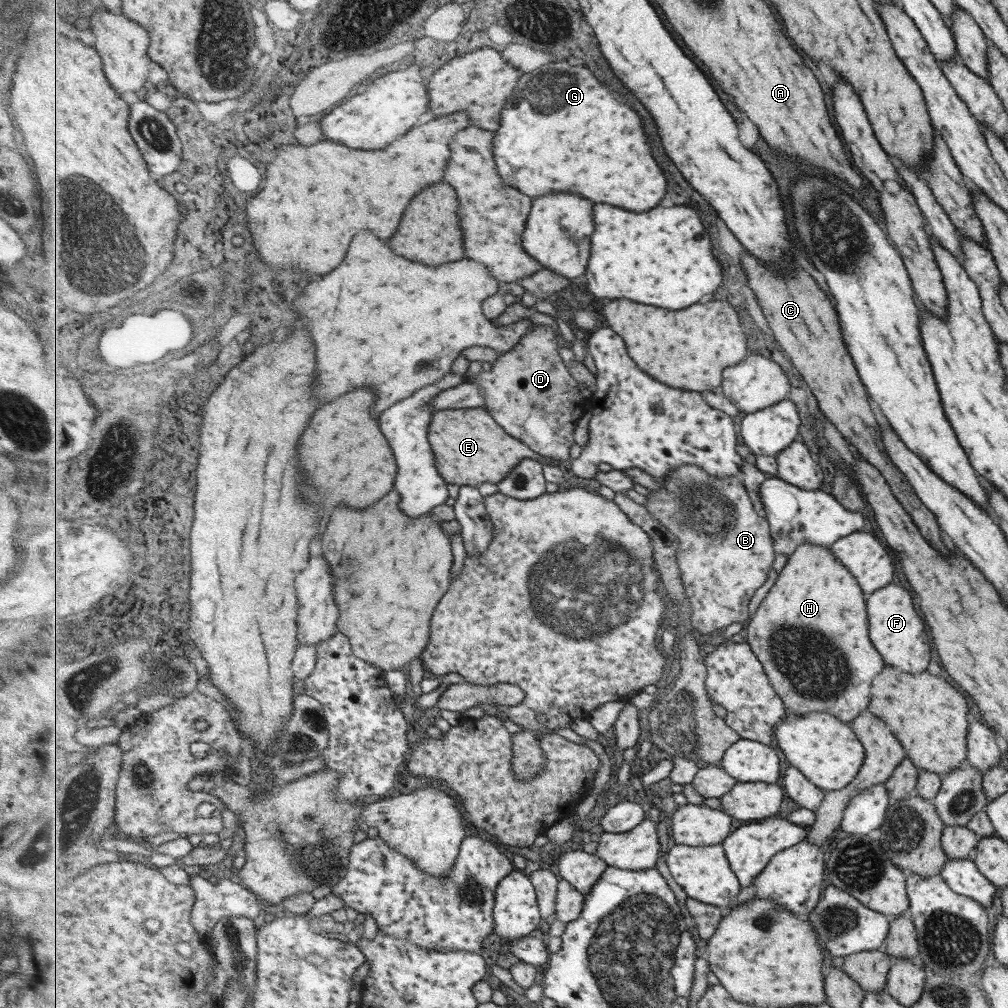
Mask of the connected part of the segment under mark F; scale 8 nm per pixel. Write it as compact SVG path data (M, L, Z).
M888 584L886 588L870 595L870 622L874 622L874 626L870 626L870 634L874 634L874 642L878 642L878 652L886 664L910 674L926 670L930 664L932 638L926 632L926 626L922 624L908 590L896 584Z

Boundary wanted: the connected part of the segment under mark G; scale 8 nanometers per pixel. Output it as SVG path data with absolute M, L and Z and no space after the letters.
M556 61L524 75L505 109L503 126L497 130L493 149L502 178L510 186L532 198L552 192L578 192L596 204L606 202L634 212L648 212L648 208L656 208L666 198L668 178L652 154L640 114L616 100L588 66Z

